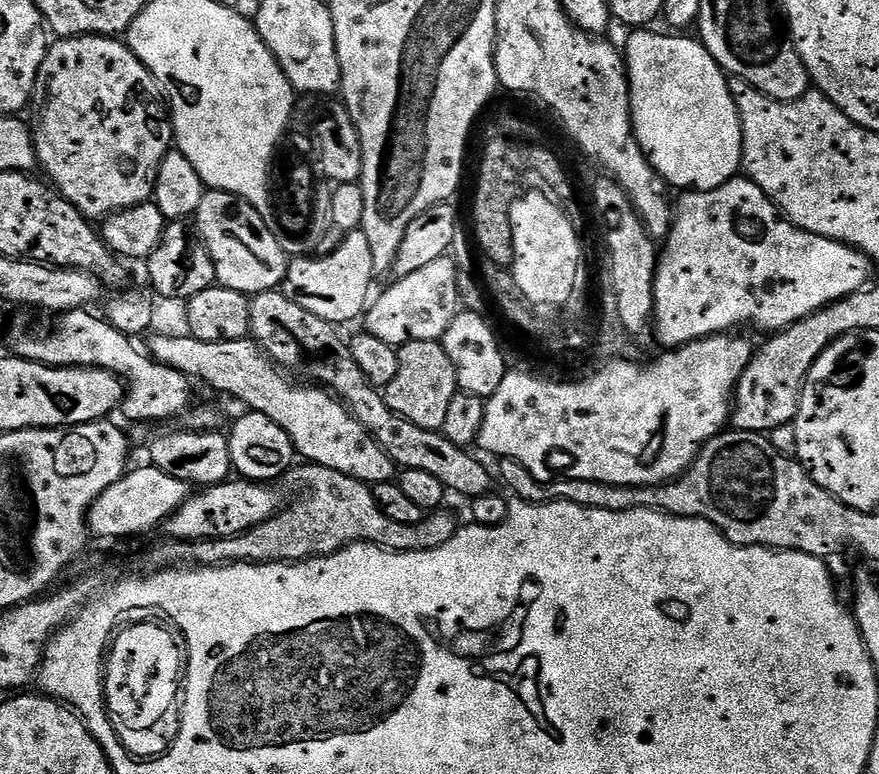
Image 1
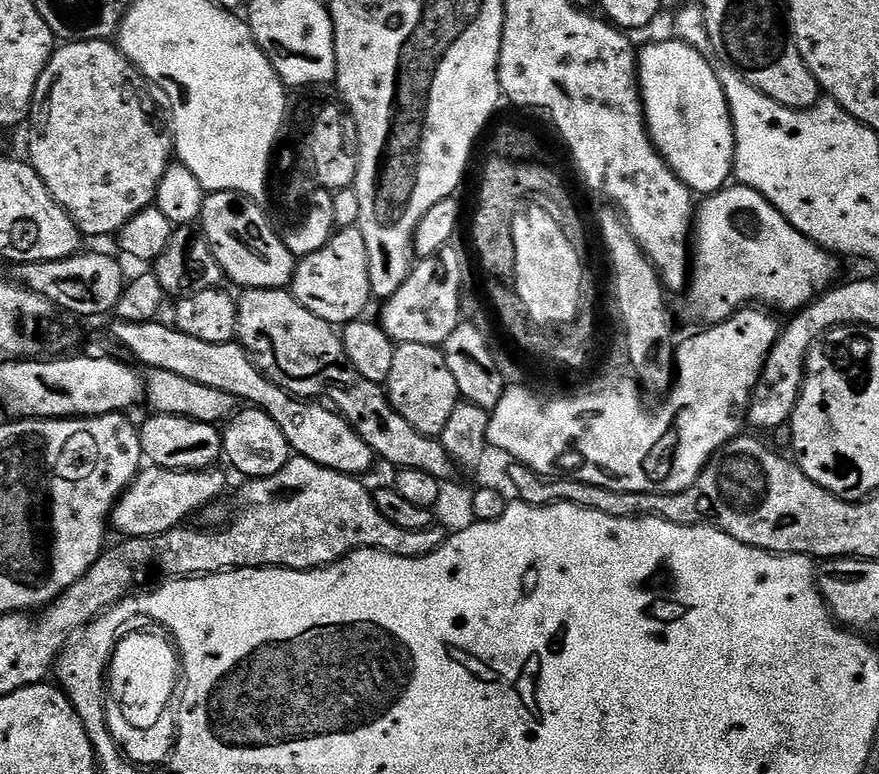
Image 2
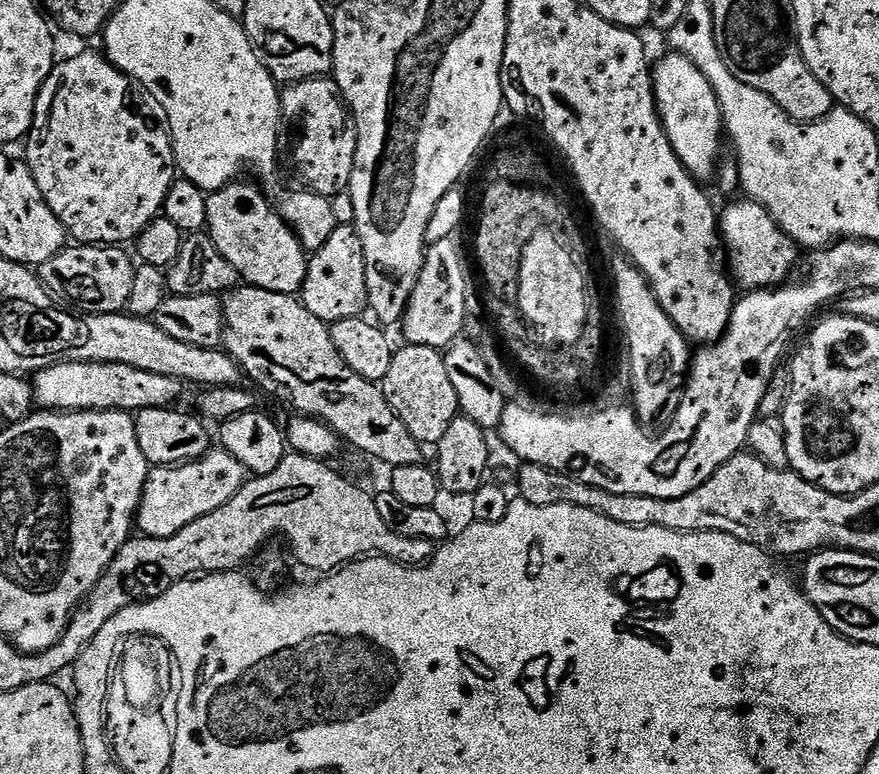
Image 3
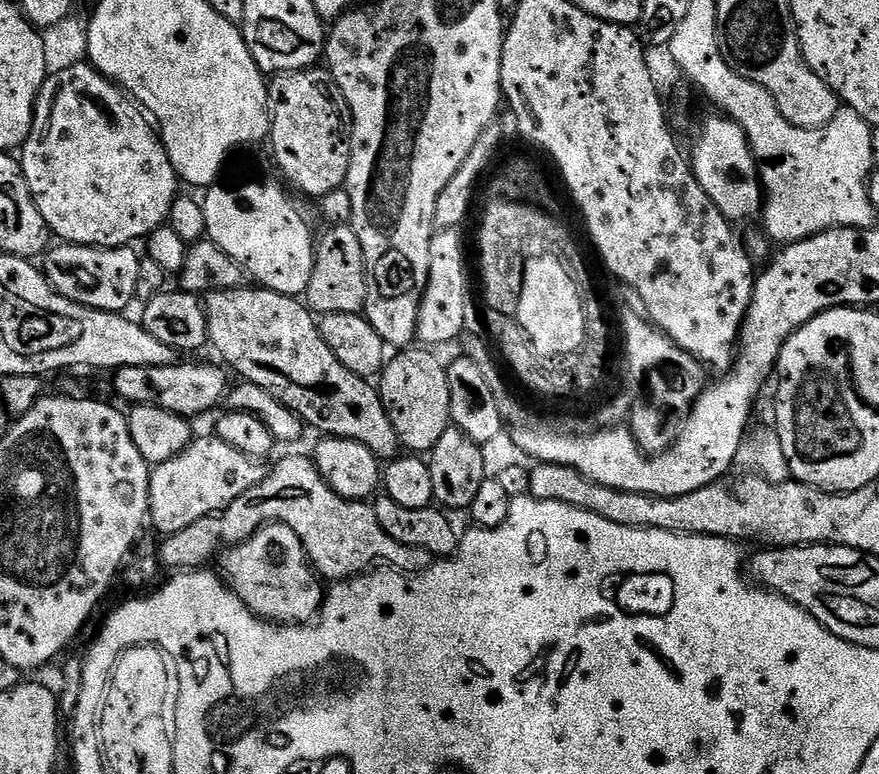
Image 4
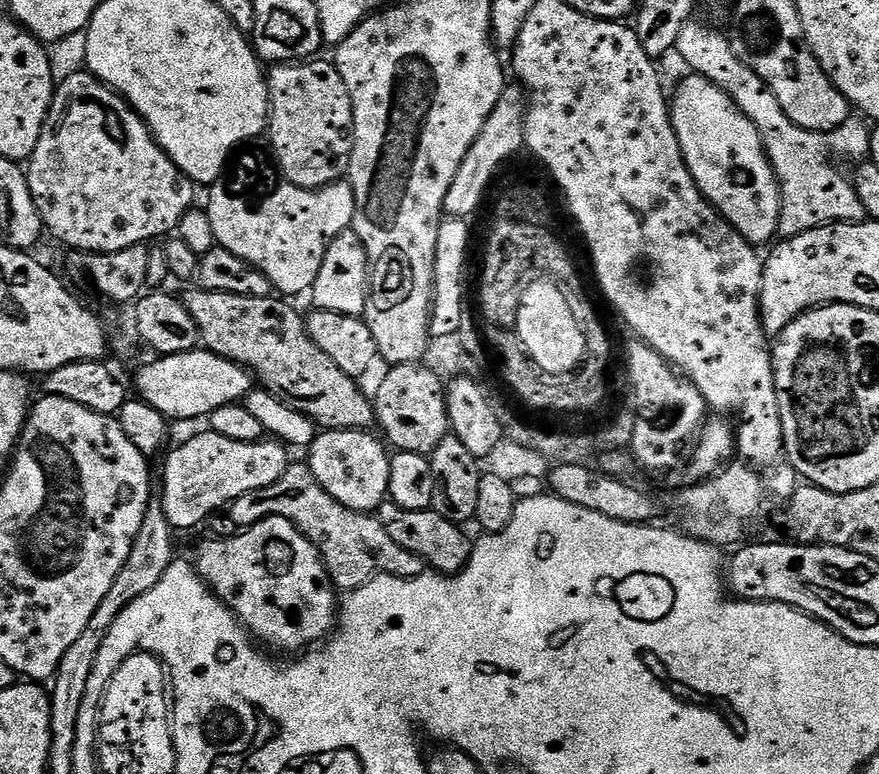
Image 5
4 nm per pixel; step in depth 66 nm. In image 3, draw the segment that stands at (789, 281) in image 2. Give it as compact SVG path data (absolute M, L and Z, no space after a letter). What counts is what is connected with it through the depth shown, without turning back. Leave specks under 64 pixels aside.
M740 198L737 204L719 213L718 223L726 260L730 265L730 276L737 285L745 284L743 287L748 290L774 288L783 285L793 275L798 246L756 201Z

